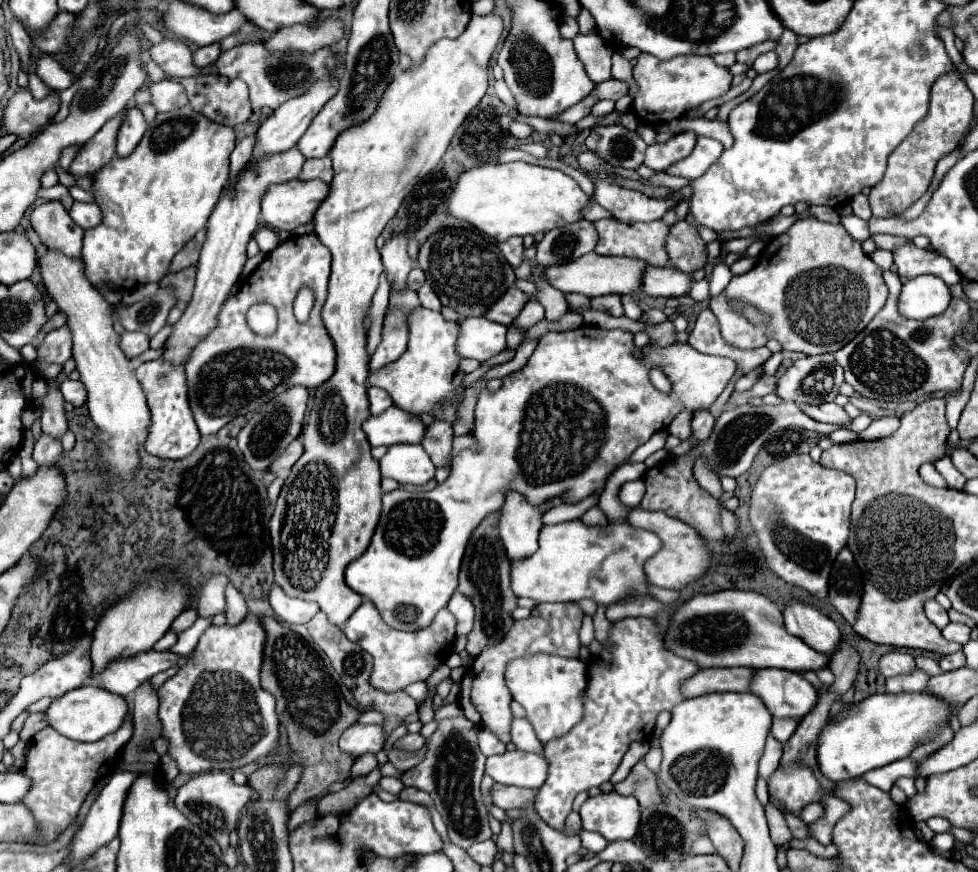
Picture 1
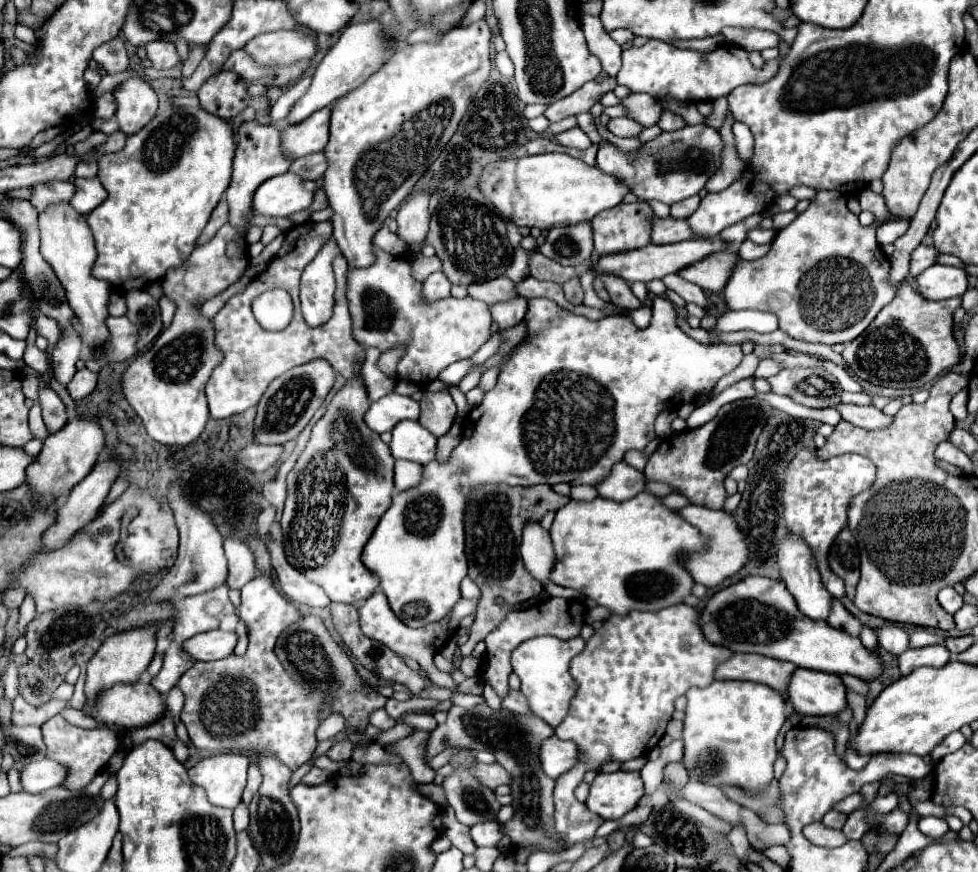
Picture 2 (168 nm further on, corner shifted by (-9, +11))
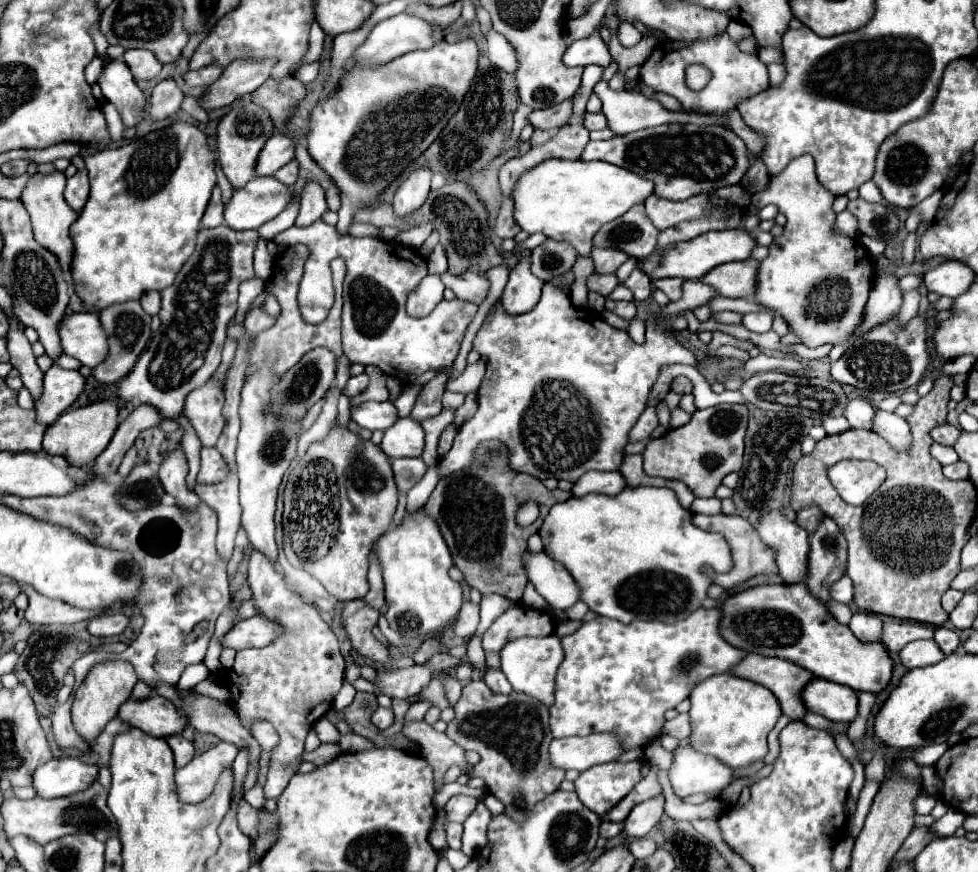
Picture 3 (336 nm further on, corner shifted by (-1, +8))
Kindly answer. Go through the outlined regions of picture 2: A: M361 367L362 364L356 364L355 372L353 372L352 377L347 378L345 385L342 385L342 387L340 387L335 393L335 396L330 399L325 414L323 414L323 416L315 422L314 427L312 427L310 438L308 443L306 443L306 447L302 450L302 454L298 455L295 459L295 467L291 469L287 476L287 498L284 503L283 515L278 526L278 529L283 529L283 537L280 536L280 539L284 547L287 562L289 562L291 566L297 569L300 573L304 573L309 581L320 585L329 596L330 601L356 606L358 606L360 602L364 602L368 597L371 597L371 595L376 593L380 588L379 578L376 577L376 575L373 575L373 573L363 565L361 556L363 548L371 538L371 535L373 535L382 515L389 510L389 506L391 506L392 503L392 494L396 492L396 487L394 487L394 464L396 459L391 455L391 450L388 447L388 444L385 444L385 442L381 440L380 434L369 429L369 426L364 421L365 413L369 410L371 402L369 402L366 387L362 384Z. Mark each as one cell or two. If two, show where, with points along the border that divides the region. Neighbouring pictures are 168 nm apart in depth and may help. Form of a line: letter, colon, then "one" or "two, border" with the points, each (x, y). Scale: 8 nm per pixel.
A: one

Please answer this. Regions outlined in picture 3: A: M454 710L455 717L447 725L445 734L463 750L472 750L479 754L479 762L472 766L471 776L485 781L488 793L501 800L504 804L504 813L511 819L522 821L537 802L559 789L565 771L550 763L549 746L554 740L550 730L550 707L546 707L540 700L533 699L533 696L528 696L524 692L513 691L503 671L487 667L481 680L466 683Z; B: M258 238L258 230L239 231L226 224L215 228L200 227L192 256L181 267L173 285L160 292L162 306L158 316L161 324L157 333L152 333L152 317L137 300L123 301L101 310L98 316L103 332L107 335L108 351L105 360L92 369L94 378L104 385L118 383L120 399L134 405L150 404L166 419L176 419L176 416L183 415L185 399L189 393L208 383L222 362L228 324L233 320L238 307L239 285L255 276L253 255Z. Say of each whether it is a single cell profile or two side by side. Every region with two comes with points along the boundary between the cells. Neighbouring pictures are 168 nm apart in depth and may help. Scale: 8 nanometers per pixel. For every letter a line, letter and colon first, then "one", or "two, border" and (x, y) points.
A: two, border (482, 678), (494, 693), (507, 694), (512, 691)
B: two, border (152, 333), (145, 349), (136, 359), (131, 370), (117, 382)

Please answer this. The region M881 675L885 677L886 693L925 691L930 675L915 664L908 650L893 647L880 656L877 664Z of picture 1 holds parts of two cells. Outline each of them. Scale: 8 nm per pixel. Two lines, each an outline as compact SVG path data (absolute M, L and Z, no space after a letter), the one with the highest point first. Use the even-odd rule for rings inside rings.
M896 647L883 653L877 664L877 668L885 679L898 676L898 674L910 673L916 667L914 656L908 650Z
M916 667L910 673L898 674L898 676L885 679L886 693L899 694L900 692L925 691L930 678L927 672Z

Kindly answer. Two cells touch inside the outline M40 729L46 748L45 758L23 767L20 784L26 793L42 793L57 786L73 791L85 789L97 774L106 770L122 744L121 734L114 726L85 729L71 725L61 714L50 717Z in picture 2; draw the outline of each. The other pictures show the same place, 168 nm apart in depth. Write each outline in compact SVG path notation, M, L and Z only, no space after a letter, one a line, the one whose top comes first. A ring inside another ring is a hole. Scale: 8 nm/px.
M61 714L50 717L40 729L46 748L45 758L65 766L67 775L60 786L73 791L85 789L97 774L106 770L122 744L121 734L114 726L101 725L94 729L85 729L71 725Z
M47 758L28 764L22 770L20 773L22 791L32 794L60 786L67 775L65 766Z

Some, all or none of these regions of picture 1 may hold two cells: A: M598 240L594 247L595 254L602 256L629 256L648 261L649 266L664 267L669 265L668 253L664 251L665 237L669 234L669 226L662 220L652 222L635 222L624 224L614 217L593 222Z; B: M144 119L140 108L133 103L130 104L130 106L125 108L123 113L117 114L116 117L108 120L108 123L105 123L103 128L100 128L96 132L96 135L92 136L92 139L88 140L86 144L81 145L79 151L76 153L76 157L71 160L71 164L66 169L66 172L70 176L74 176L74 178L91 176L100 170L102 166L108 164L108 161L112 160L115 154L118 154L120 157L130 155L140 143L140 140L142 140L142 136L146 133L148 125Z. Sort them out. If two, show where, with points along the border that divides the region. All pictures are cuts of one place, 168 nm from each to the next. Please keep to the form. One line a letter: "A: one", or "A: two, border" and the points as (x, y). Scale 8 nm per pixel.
A: one
B: two, border (123, 113), (115, 136), (115, 151), (117, 153)

